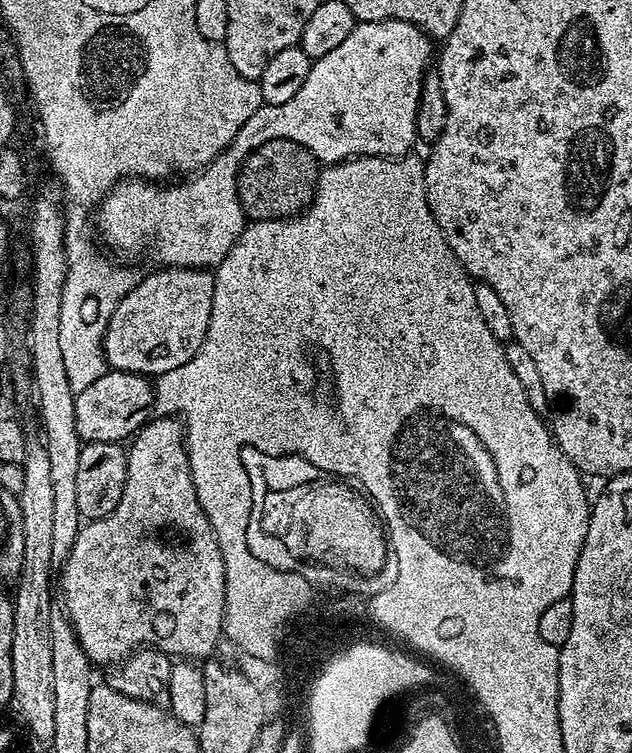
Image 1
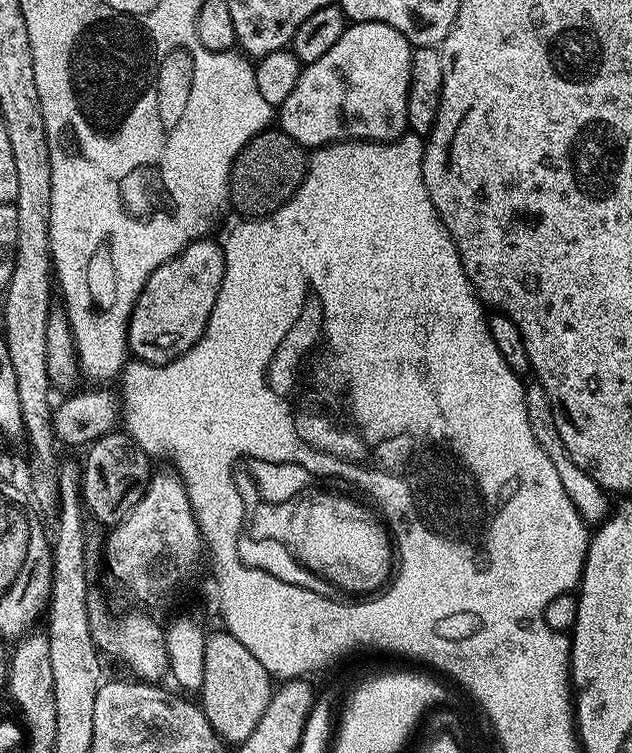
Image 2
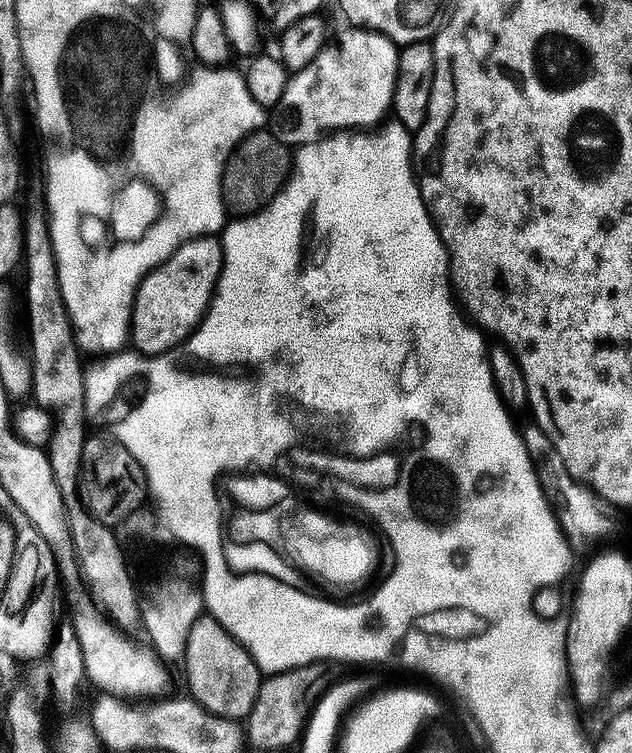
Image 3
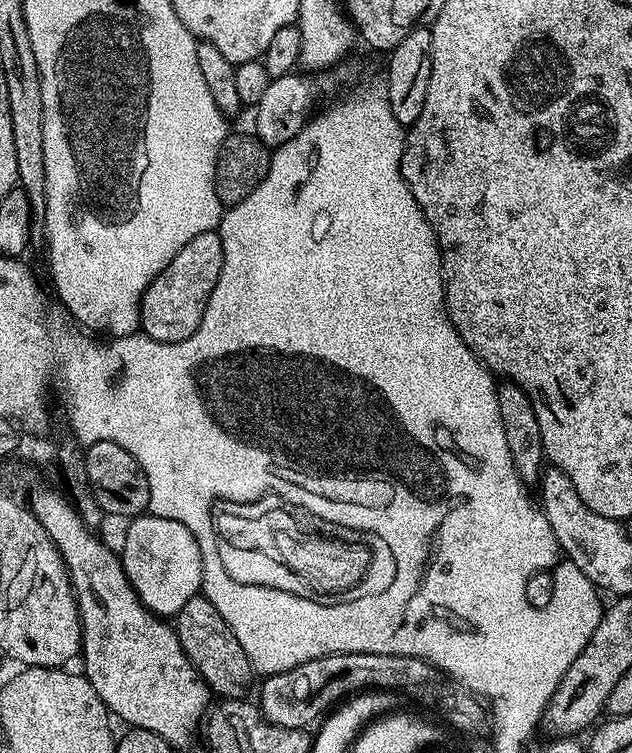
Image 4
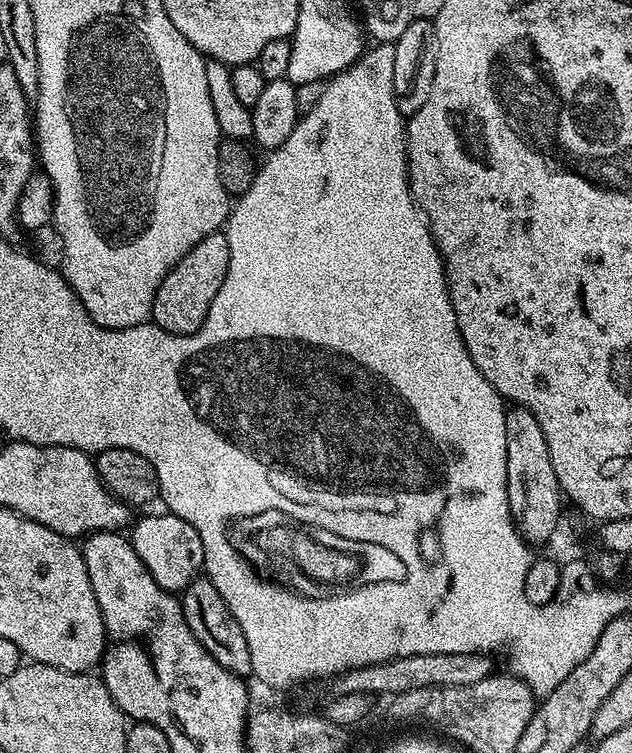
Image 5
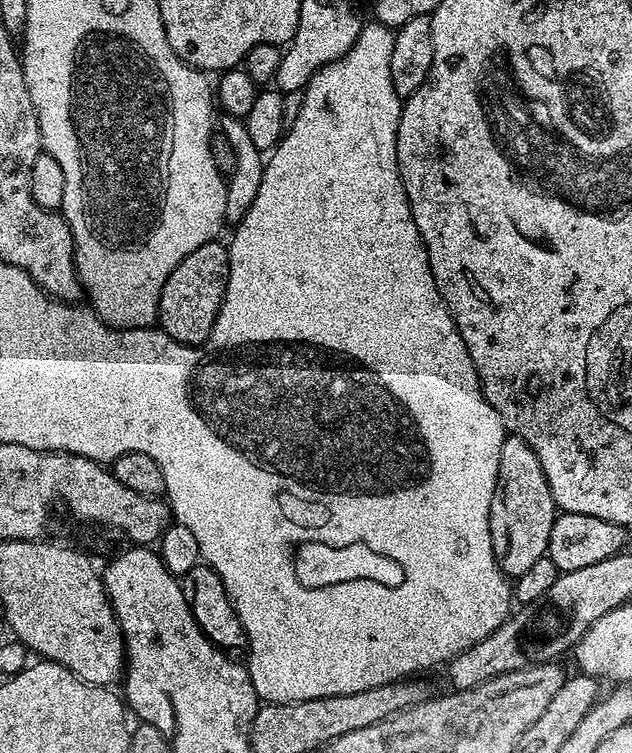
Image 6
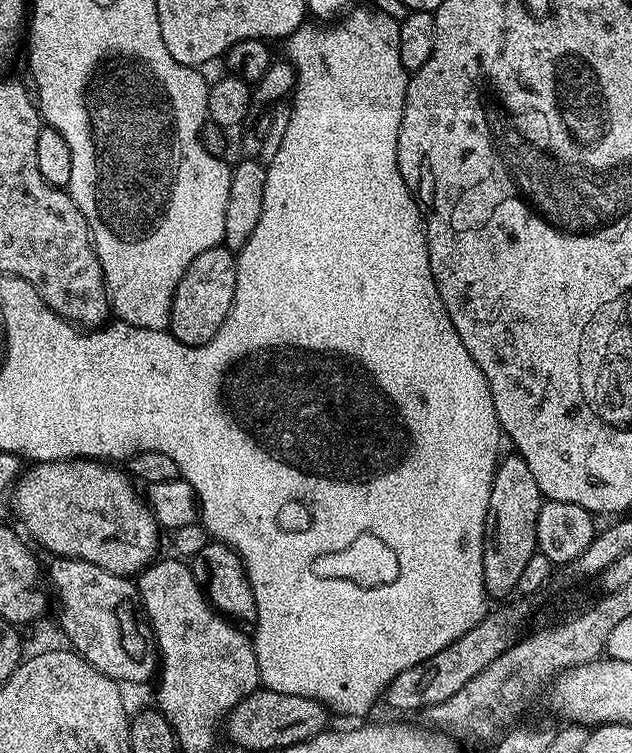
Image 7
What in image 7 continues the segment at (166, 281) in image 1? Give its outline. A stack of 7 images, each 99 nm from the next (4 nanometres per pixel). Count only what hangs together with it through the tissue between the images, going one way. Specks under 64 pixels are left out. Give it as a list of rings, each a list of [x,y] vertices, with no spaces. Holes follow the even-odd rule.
[[[221,246],[202,250],[202,254],[198,254],[198,258],[190,262],[190,266],[186,266],[186,274],[182,274],[174,290],[172,313],[167,327],[175,340],[186,346],[202,346],[218,334],[234,302],[236,258],[237,253]]]

